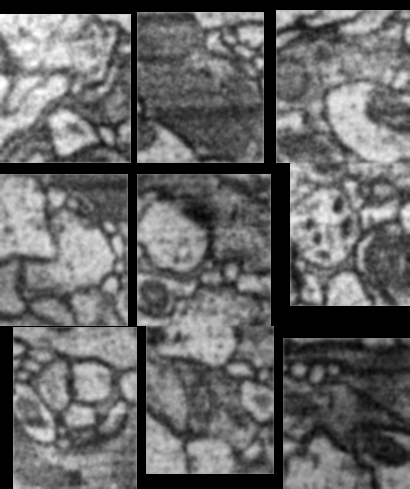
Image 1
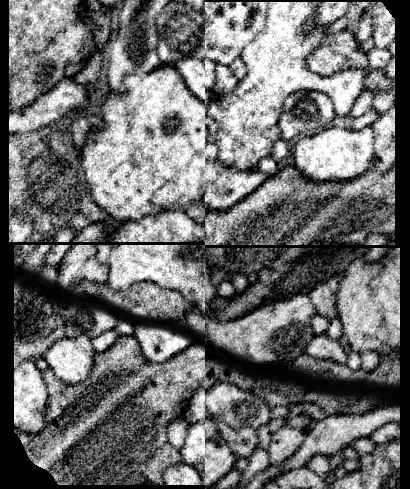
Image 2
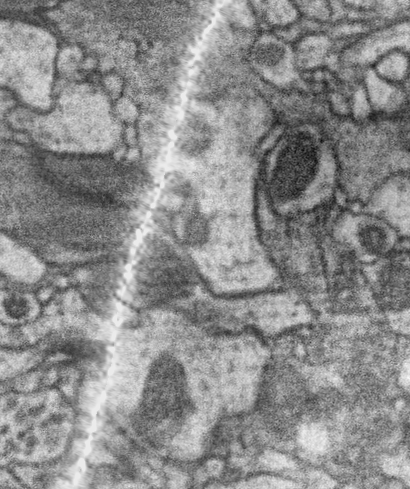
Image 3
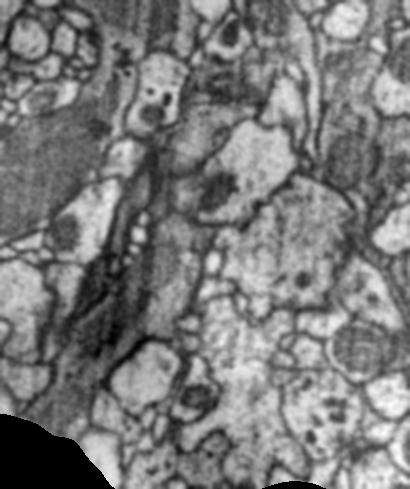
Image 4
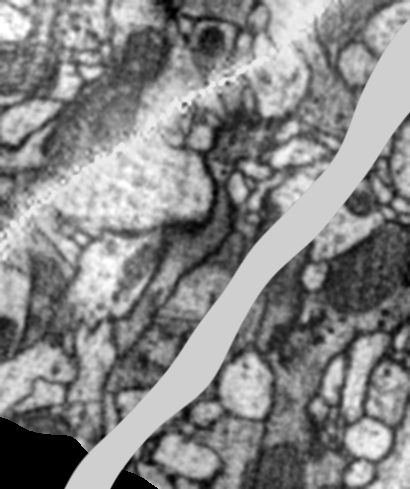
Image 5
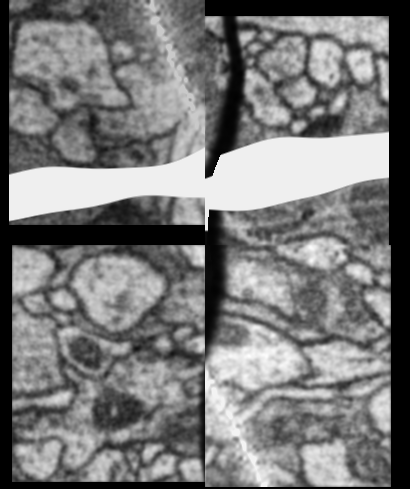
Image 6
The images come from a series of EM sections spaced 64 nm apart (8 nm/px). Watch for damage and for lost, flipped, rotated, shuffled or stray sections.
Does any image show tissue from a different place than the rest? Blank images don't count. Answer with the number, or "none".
none

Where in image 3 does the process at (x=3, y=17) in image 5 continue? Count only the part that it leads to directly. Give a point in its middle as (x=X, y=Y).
(x=46, y=479)

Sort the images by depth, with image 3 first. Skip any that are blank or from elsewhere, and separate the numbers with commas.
3, 2, 4, 1, 6, 5

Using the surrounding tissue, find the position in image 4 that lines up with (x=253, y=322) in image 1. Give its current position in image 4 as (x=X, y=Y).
(x=239, y=304)

